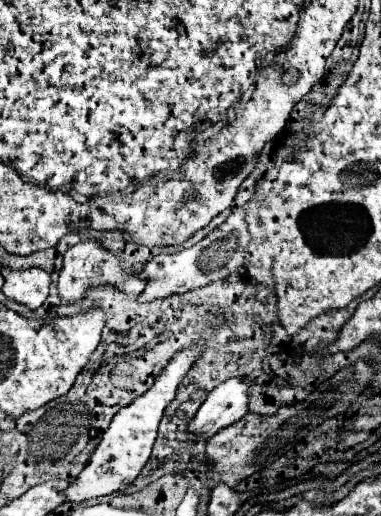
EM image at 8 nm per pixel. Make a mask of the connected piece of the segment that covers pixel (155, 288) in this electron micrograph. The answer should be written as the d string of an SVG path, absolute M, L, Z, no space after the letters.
M237 208L221 226L217 226L209 236L205 236L201 242L197 242L191 248L179 250L177 254L159 254L151 262L145 264L141 276L147 278L147 286L141 292L141 302L151 302L155 298L167 298L171 294L183 294L187 290L205 286L209 282L221 280L229 276L233 270L243 266L245 262L245 250L251 242L251 236L247 232L245 222L245 208Z

